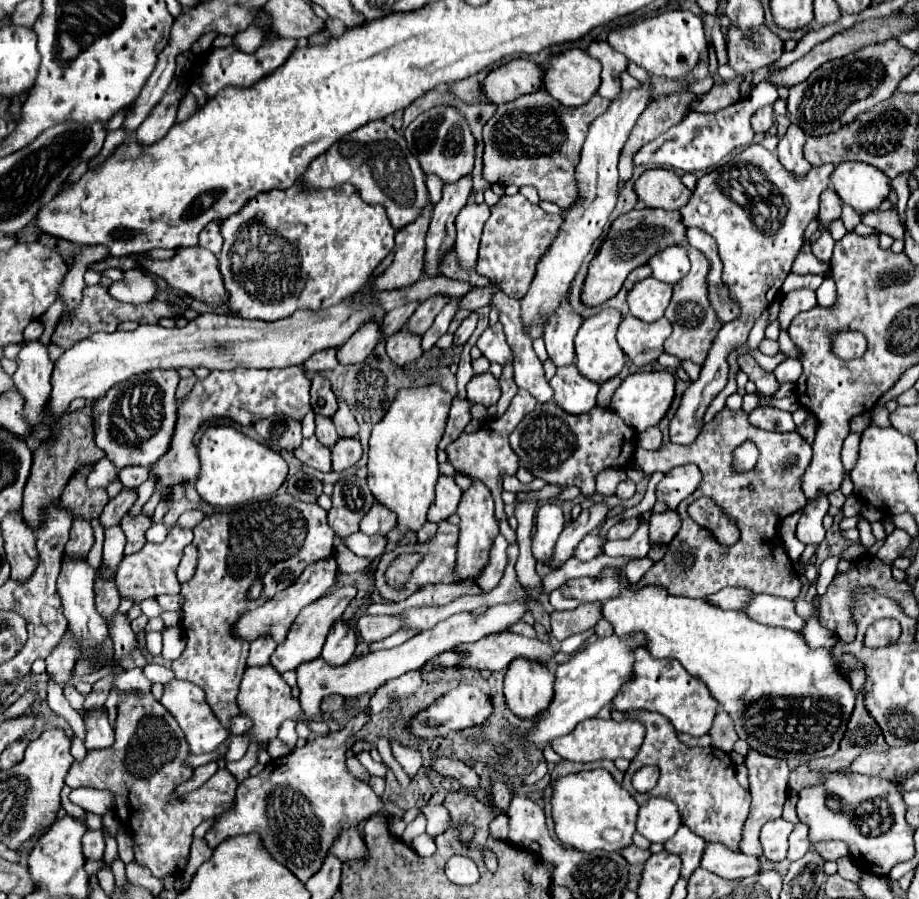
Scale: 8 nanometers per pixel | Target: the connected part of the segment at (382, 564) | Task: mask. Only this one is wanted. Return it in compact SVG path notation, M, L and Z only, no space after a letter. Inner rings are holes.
M447 520L445 522L439 522L439 528L437 528L437 534L427 540L427 542L411 542L411 544L401 544L397 546L393 552L385 552L381 558L379 558L379 564L377 564L377 570L375 570L375 588L379 590L381 598L383 600L389 600L389 602L401 602L401 600L407 600L413 592L417 592L421 586L425 584L455 584L457 582L457 576L453 576L453 568L457 566L457 540L459 540L459 526L455 524L449 524ZM401 552L425 552L425 558L423 562L415 568L411 580L407 582L407 586L403 590L393 590L391 586L385 584L385 570L389 566L389 562L401 554Z

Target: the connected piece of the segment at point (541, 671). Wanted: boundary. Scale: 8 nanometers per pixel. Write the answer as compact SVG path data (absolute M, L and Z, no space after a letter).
M525 658L513 660L505 674L505 700L509 710L523 720L537 720L537 716L549 706L553 698L553 672L547 670L543 664L529 662Z

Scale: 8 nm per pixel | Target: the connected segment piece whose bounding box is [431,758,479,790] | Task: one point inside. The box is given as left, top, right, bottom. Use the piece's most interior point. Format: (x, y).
(446, 767)

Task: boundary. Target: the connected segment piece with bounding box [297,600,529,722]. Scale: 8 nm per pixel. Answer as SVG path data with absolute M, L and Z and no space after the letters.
M519 600L519 602L509 602L509 604L499 604L499 606L491 606L489 610L485 610L483 614L475 616L471 612L461 612L461 614L453 614L447 620L439 622L437 628L431 630L423 630L421 634L413 636L411 640L407 640L405 644L397 646L397 648L389 648L389 650L377 650L371 652L359 660L351 660L349 664L341 666L341 668L333 668L331 664L325 664L325 660L317 658L311 662L301 664L301 668L297 668L297 686L301 690L299 702L303 708L303 714L299 716L301 720L313 720L315 714L321 714L319 704L323 700L323 696L327 694L345 694L347 698L359 696L363 692L371 692L377 690L379 686L383 686L385 682L399 678L401 674L409 672L409 670L417 670L423 668L431 658L457 648L459 644L469 644L469 642L477 642L487 634L495 634L505 630L507 626L515 624L521 620L521 616L527 612L527 600Z

